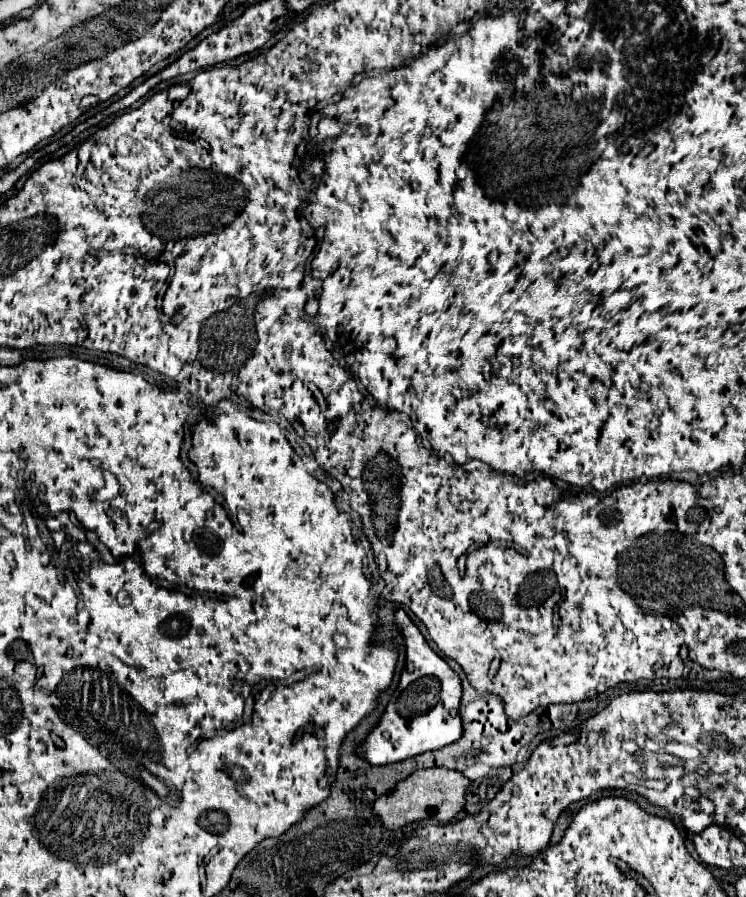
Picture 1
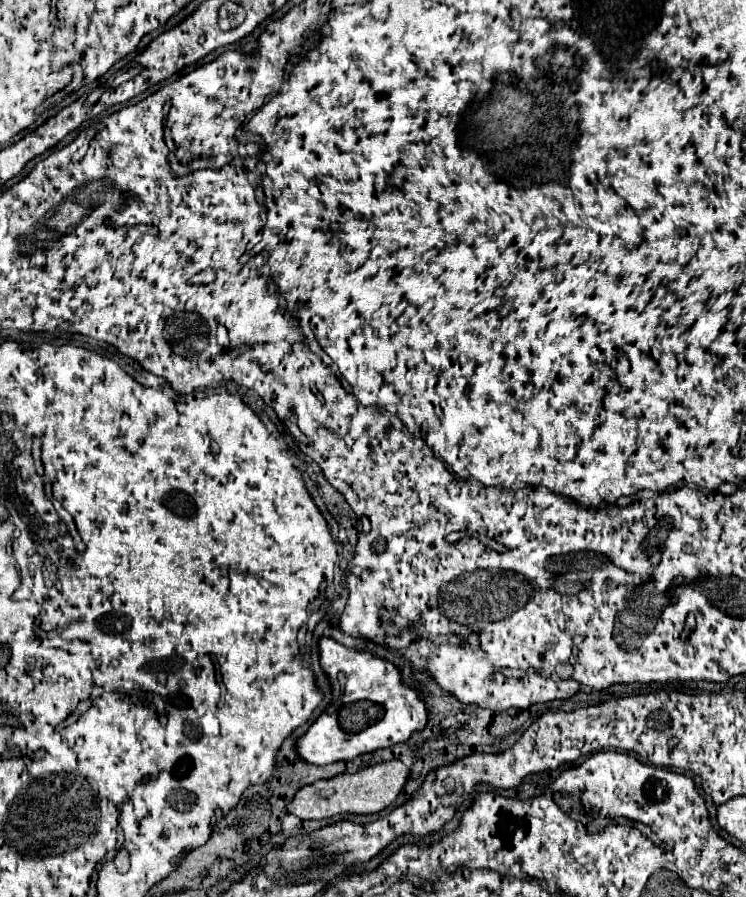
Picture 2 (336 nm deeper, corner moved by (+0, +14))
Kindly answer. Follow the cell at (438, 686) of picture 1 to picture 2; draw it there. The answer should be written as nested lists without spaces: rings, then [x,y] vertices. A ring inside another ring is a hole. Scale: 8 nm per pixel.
[[[321,636],[317,646],[319,664],[329,680],[333,698],[327,710],[319,714],[309,730],[297,738],[295,752],[299,754],[299,760],[317,766],[353,760],[365,752],[407,742],[413,732],[425,728],[425,702],[419,698],[419,692],[403,686],[401,674],[393,664],[371,656],[365,650],[345,648],[327,636]],[[339,674],[345,676],[343,684],[339,684]]]

